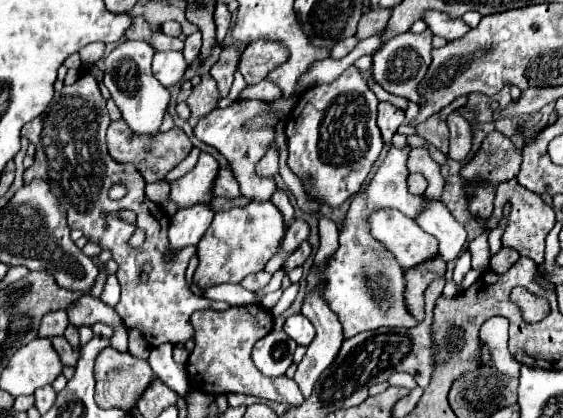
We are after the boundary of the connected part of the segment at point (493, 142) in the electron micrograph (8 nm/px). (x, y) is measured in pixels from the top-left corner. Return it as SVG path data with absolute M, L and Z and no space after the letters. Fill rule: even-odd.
M494 131L484 139L474 159L462 167L460 175L462 179L474 179L474 175L482 175L486 183L502 183L518 175L520 163L522 149L514 147L514 143L500 131Z

